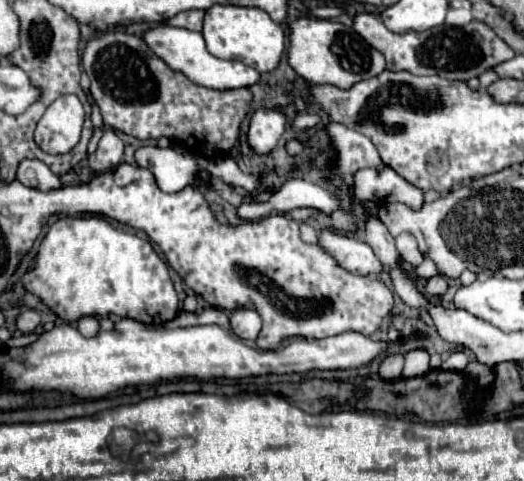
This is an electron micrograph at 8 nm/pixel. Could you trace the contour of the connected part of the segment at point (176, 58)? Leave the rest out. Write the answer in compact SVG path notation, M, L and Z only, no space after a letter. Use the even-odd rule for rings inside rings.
M158 24L150 30L146 30L142 34L142 40L148 44L148 48L160 56L172 70L176 72L182 72L188 80L192 80L194 84L198 86L204 86L204 88L214 88L214 90L232 90L232 88L242 88L242 86L252 86L258 82L260 74L238 62L238 60L222 60L222 58L216 58L212 56L208 50L206 50L206 44L204 44L204 38L200 32L190 32L186 28L174 28L174 26L168 26L168 24Z

